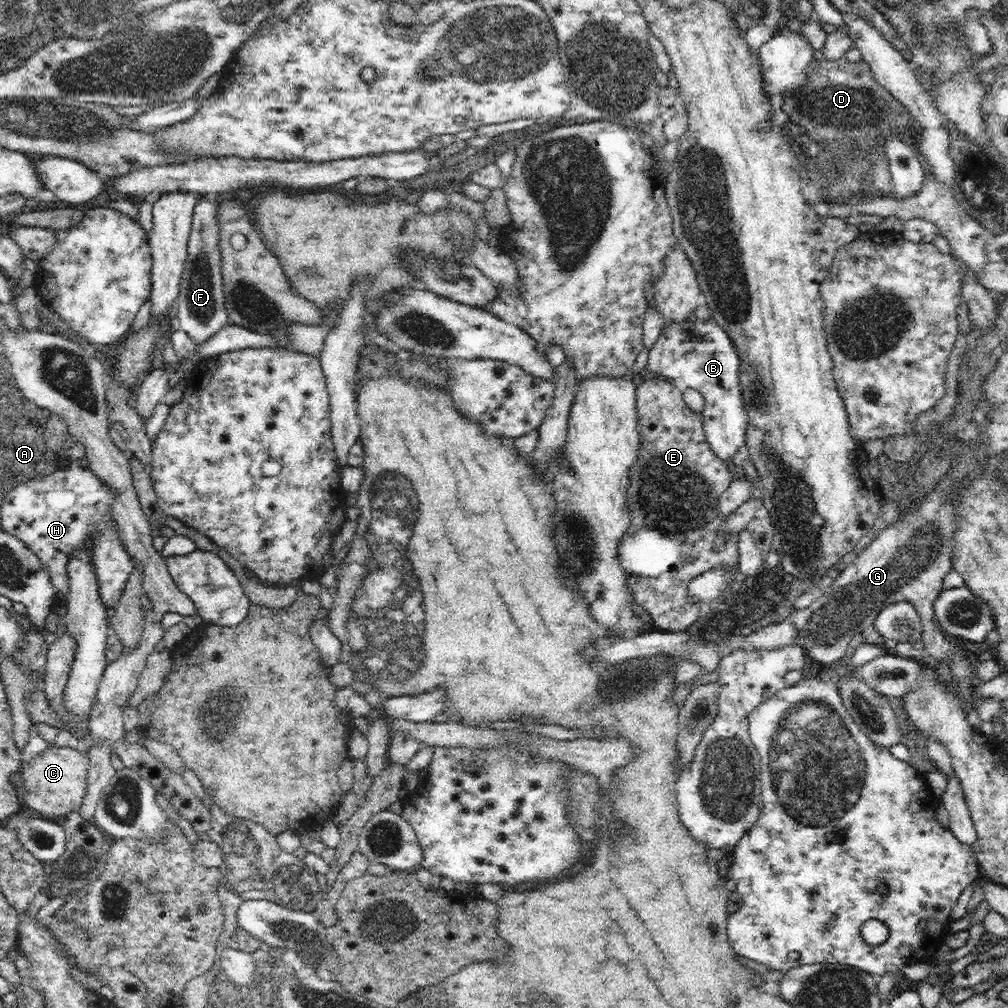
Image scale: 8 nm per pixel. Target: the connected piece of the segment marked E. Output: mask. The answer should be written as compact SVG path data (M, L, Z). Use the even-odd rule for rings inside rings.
M661 376L644 380L636 389L635 395L636 404L638 404L637 436L642 438L642 446L638 446L638 458L636 458L634 466L630 466L629 488L626 490L625 495L625 508L629 512L629 526L617 542L617 560L620 561L621 568L625 576L628 577L626 585L628 585L629 592L632 593L633 600L649 613L650 618L653 620L654 629L680 633L684 632L696 620L700 620L702 616L710 614L710 606L708 604L696 604L694 598L690 596L689 585L691 582L696 577L712 571L712 568L726 568L726 570L736 570L738 568L738 550L736 550L738 542L736 544L734 542L726 544L730 540L730 536L726 536L722 532L722 524L724 524L724 529L726 529L726 516L720 514L718 509L718 506L720 506L719 498L731 486L735 476L733 475L732 467L728 467L707 443L707 435L703 429L703 414L697 414L688 408L684 397L682 397L682 391L676 388L671 380L666 380L661 378Z

